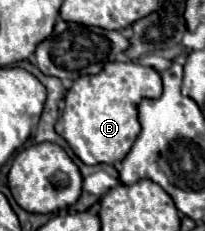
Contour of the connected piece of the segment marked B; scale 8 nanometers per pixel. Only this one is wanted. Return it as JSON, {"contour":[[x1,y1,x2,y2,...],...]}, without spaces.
{"contour":[[111,62,95,76,79,76,67,90,65,108,55,124,71,150,85,164,113,164,123,160,141,132,137,104,143,98,159,98,163,94,161,76,157,70,135,62]]}

